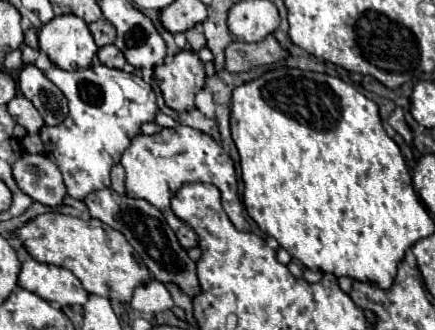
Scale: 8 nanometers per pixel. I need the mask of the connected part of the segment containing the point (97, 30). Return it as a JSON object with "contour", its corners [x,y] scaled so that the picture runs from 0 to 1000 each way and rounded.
{"contour":[[[228,58],[228,64],[209,70],[205,88],[209,88],[209,106],[218,112],[218,130],[228,142],[255,136],[264,124],[264,82],[251,64],[241,64],[241,58]]]}

